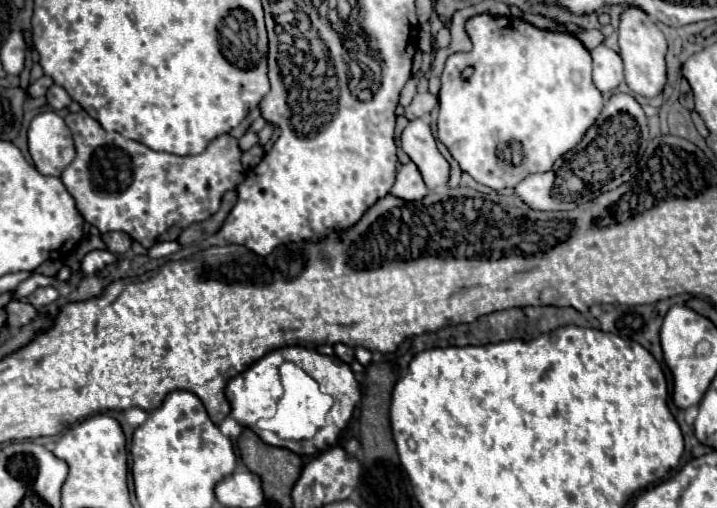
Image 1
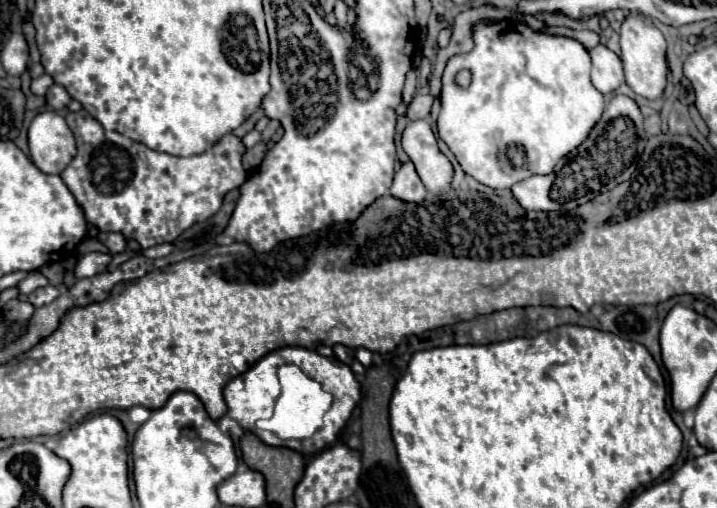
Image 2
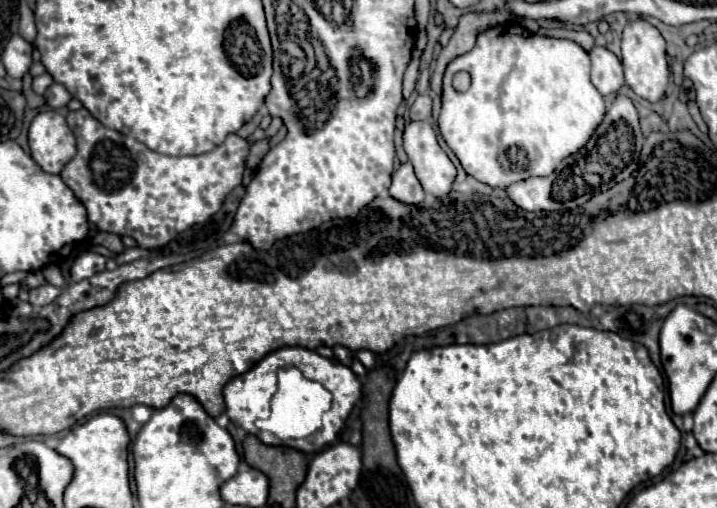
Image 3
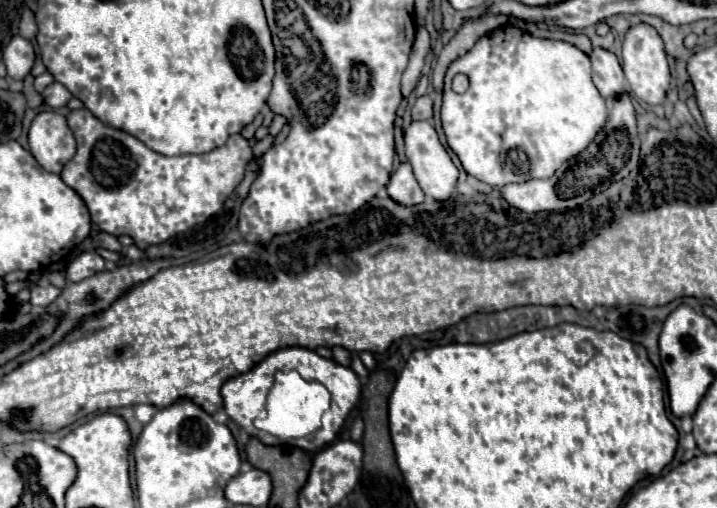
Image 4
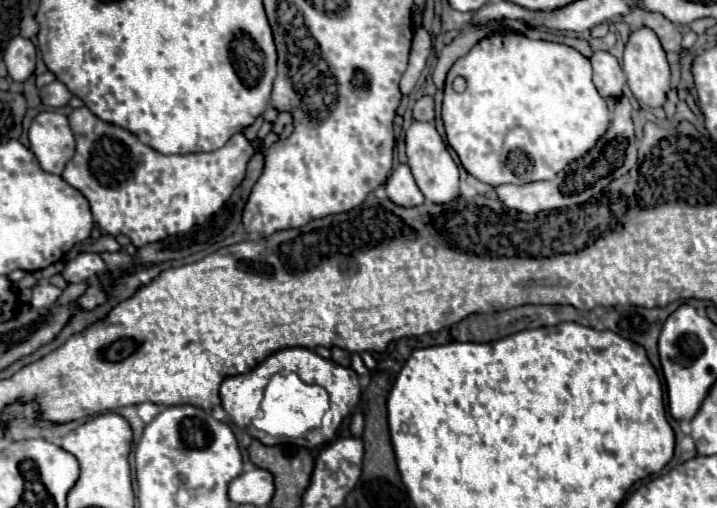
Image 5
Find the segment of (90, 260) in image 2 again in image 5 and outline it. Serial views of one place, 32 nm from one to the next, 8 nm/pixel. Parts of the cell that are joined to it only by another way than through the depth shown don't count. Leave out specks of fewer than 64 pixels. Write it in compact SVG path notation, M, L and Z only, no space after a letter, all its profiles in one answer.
M86 252L86 254L78 254L74 260L70 260L62 272L62 276L66 278L66 282L70 284L78 284L82 280L88 280L90 276L102 274L106 270L106 264L102 262L102 258L98 254Z

